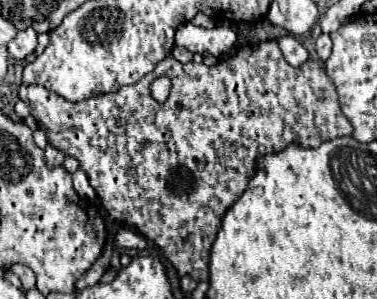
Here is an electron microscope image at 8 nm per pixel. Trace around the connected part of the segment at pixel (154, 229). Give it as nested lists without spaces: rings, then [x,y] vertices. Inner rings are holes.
[[[276,41],[240,47],[234,55],[210,67],[166,57],[136,85],[126,85],[116,93],[96,95],[82,103],[66,103],[66,99],[38,85],[22,85],[18,95],[30,107],[38,127],[46,131],[48,143],[64,155],[78,159],[108,215],[154,241],[180,277],[190,275],[196,281],[208,281],[208,251],[222,225],[222,217],[246,189],[260,157],[280,153],[290,143],[318,147],[324,141],[352,135],[352,127],[340,111],[334,83],[324,67],[312,59],[298,69],[290,67]],[[162,75],[172,79],[172,91],[164,103],[158,103],[150,95],[150,85]]]

